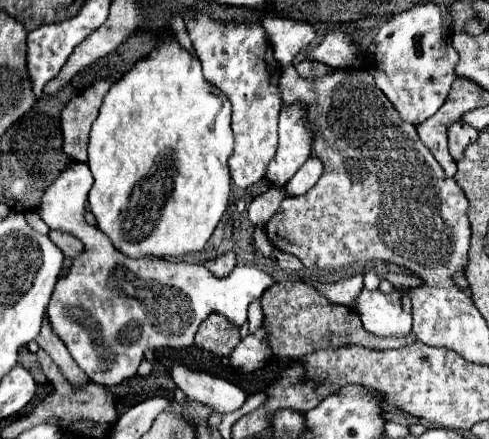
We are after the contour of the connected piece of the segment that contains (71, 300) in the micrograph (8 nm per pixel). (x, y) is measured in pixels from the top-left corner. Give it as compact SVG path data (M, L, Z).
M72 163L68 169L60 171L60 177L44 191L44 197L40 201L40 217L50 229L62 229L72 235L76 235L84 243L84 253L76 257L76 263L72 263L66 277L62 277L56 283L56 289L52 293L52 301L48 305L48 317L54 327L54 331L60 335L64 345L68 347L68 353L78 363L78 367L88 373L90 381L100 383L104 387L120 385L122 381L136 375L140 361L146 355L146 349L150 351L162 351L162 349L182 349L190 347L194 343L194 333L198 331L198 325L210 315L210 313L222 313L238 327L244 325L248 317L248 305L262 297L262 293L274 285L274 279L266 275L264 271L248 265L236 265L228 277L220 279L206 267L192 269L192 265L182 261L162 261L162 259L130 259L118 253L110 239L104 237L96 227L90 227L84 221L84 207L88 199L88 191L92 187L94 179L86 163Z

